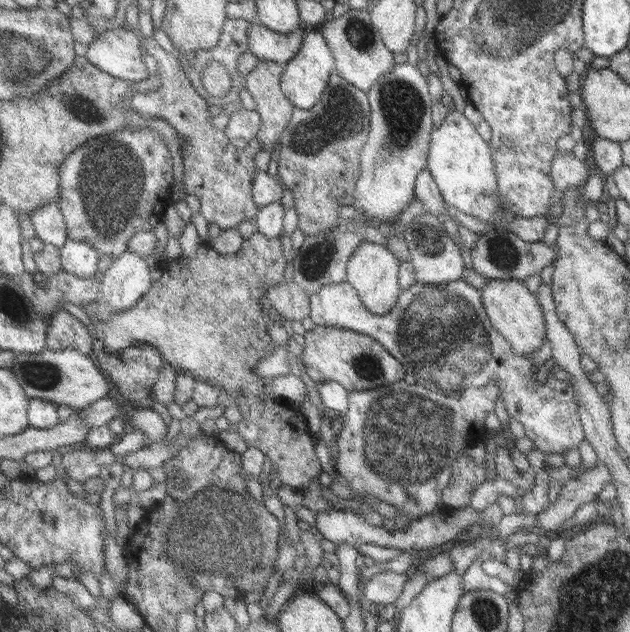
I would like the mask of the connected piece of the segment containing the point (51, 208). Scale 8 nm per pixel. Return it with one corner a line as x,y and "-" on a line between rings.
57,201
40,206
38,210
34,211
30,220
36,237
42,240
44,245
54,245
61,249
68,241
65,217

